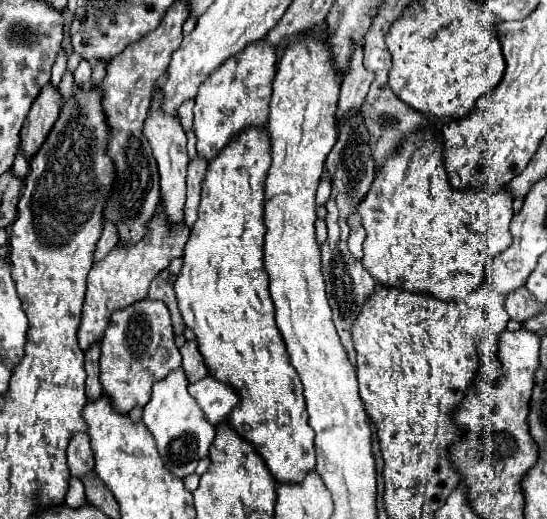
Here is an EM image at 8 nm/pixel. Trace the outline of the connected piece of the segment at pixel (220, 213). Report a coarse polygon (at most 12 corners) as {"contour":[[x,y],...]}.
{"contour":[[268,130],[208,162],[174,284],[226,418],[278,482],[316,466],[262,262]]}

